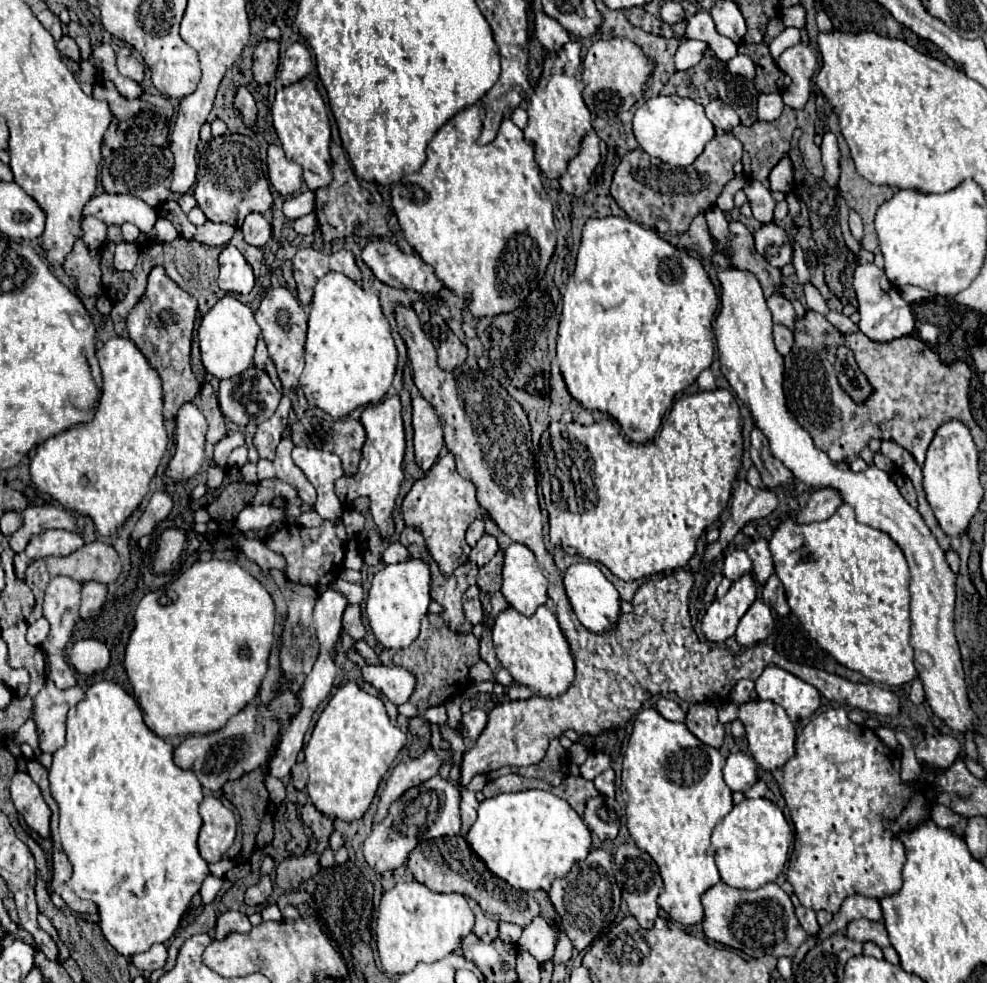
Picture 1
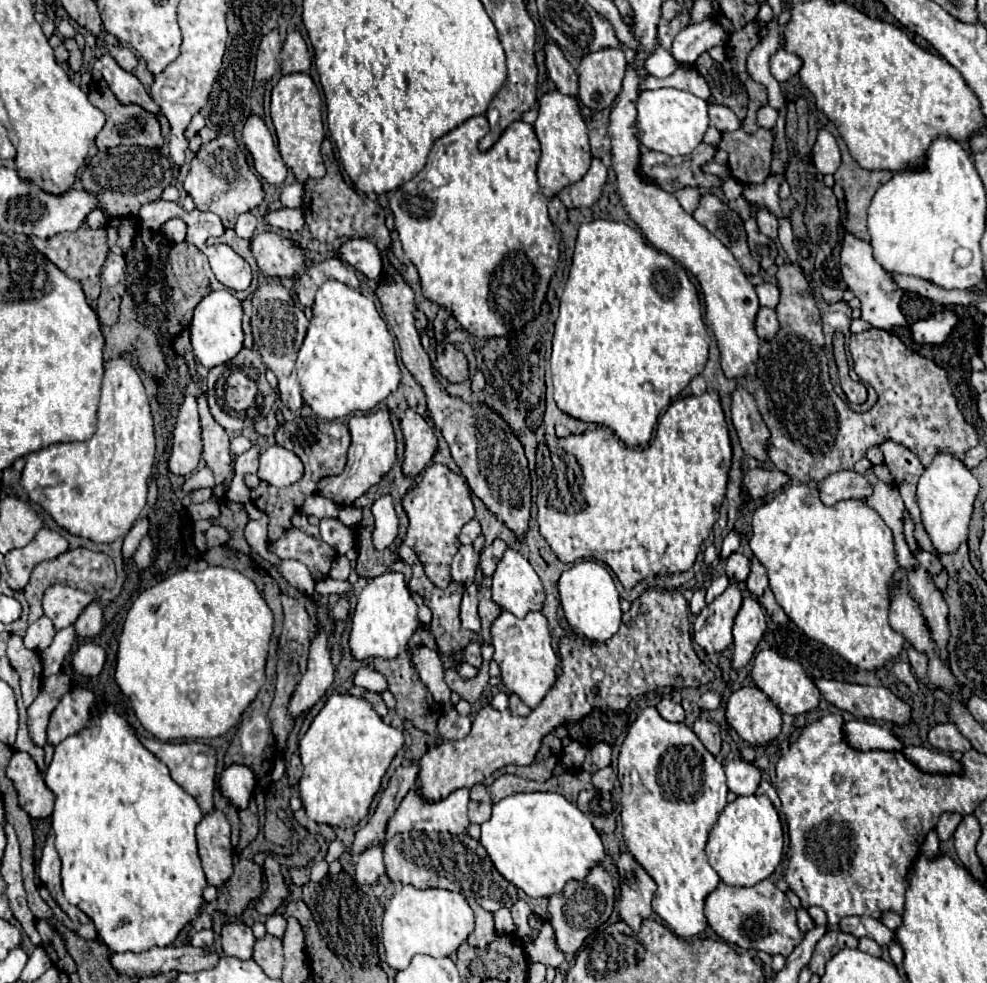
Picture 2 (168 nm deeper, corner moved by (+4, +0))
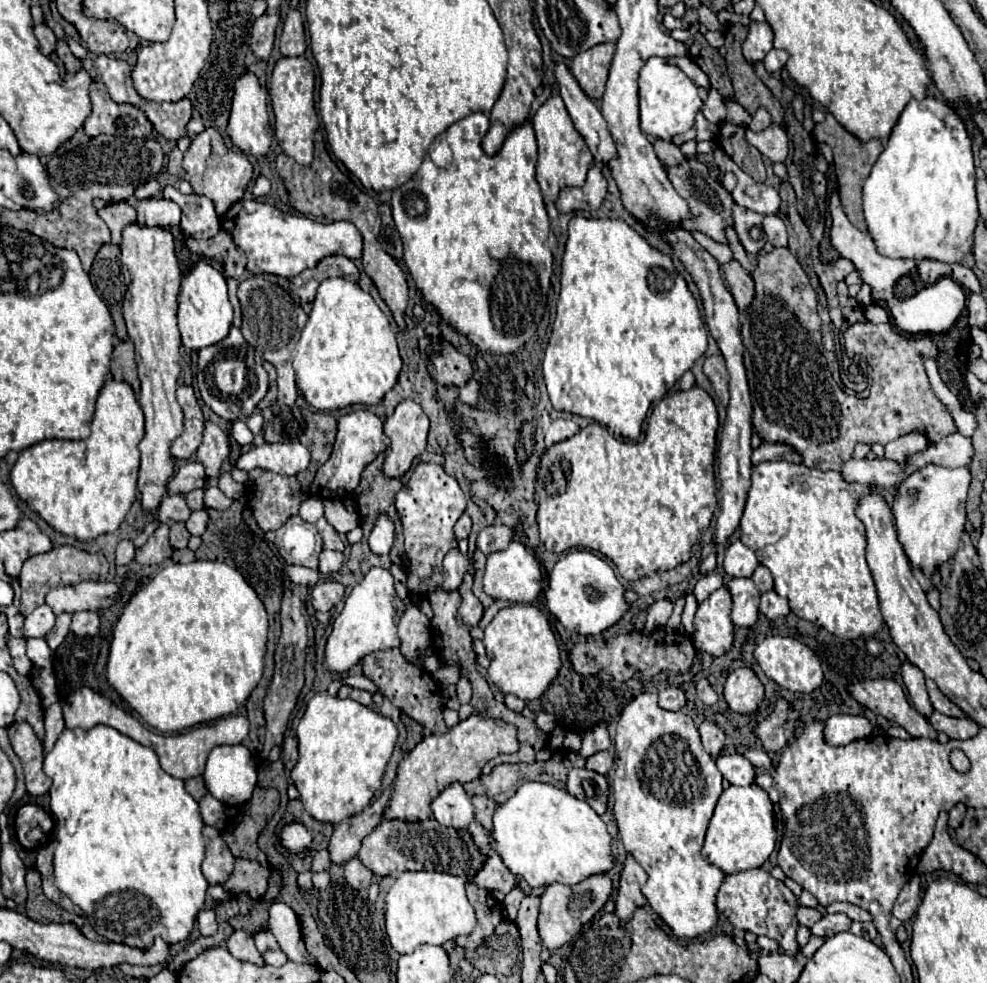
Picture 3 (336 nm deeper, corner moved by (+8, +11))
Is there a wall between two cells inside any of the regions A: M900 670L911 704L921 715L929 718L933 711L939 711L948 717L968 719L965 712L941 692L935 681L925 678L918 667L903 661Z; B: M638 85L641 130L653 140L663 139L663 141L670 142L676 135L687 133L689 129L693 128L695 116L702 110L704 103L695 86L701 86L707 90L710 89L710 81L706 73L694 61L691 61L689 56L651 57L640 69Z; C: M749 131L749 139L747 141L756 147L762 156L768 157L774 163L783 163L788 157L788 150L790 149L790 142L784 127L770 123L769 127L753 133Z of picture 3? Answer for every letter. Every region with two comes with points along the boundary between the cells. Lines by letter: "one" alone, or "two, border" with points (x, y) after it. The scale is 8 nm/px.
A: two, border (926, 678), (926, 693), (934, 710)
B: two, border (664, 58), (669, 64), (677, 65), (696, 84)
C: one

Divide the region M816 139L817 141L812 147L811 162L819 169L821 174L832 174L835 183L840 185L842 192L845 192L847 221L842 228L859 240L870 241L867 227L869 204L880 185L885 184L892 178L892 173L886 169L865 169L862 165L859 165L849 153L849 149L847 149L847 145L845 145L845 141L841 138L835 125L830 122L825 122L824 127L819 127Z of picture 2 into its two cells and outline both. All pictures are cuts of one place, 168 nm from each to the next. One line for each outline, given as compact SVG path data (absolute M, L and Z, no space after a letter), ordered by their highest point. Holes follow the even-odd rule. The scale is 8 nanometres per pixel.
M825 122L824 127L834 136L841 153L841 164L839 165L839 169L833 173L833 176L835 178L835 183L840 185L843 190L842 192L845 192L844 200L847 205L847 221L842 228L850 232L856 238L859 238L859 240L870 241L870 234L867 227L869 204L872 200L872 196L875 195L875 191L880 188L880 185L885 184L885 182L888 182L888 180L892 178L892 173L890 170L886 169L863 168L849 153L849 149L847 149L847 145L845 145L845 141L841 138L835 125L830 122Z
M819 127L817 141L812 147L812 163L823 175L833 175L841 164L841 153L834 136L825 127Z

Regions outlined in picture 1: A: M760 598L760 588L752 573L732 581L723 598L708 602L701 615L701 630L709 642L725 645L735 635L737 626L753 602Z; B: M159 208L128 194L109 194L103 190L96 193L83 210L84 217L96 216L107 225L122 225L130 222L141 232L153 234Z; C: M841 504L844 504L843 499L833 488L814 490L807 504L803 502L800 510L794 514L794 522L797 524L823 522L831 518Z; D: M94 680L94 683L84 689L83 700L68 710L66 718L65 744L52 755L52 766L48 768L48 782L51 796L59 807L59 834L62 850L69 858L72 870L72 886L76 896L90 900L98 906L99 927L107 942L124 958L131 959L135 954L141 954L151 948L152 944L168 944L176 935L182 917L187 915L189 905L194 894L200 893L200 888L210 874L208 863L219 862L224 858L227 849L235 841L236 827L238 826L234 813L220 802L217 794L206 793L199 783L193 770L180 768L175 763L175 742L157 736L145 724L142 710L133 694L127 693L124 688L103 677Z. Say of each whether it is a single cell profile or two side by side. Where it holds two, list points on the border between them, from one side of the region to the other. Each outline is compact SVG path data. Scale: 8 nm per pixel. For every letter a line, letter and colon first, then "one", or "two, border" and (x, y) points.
A: one
B: one
C: one
D: two, border (205, 792), (197, 808), (201, 818), (197, 837), (197, 849), (207, 863)

